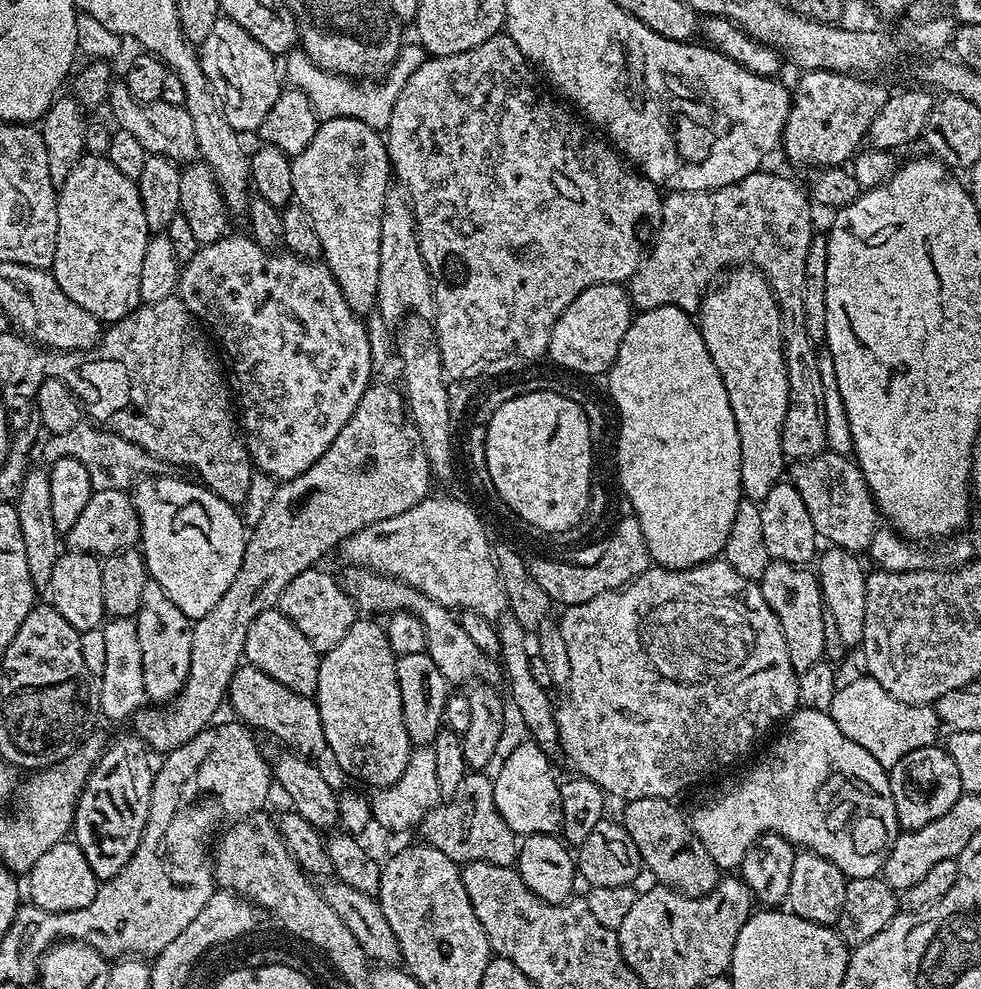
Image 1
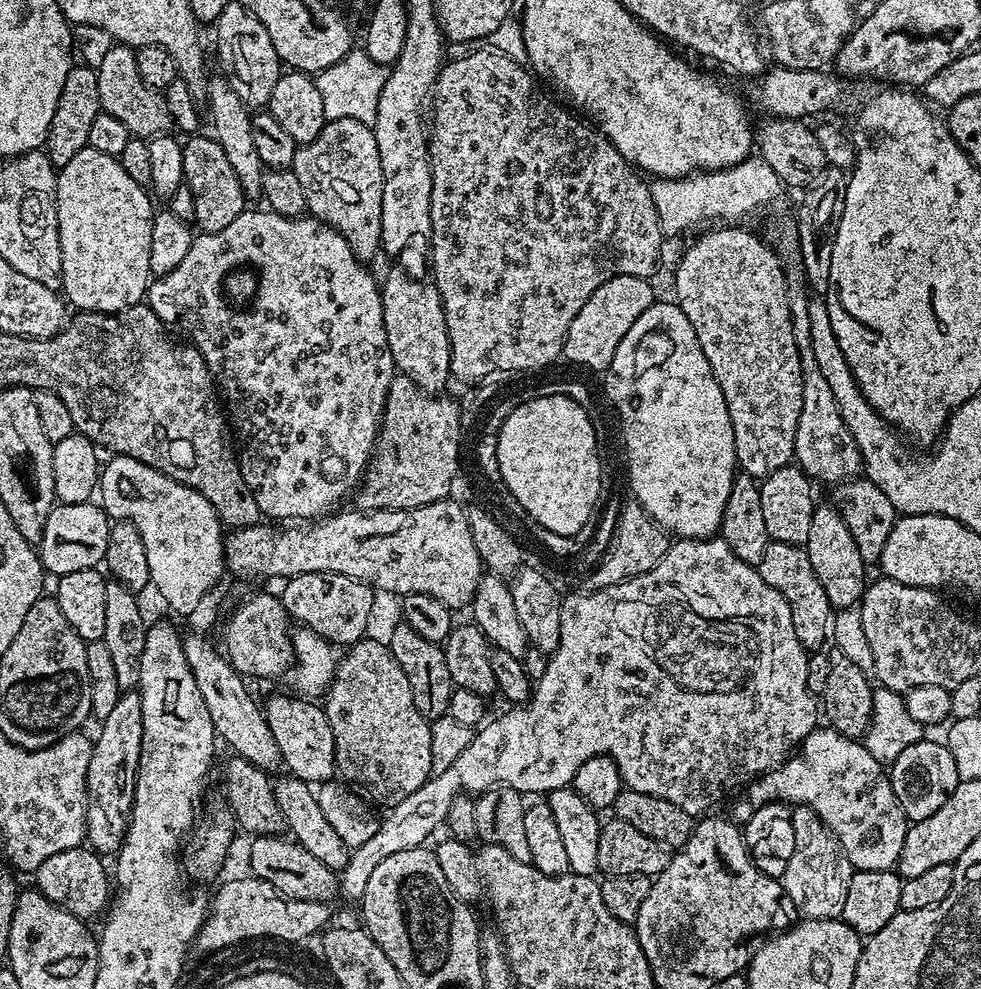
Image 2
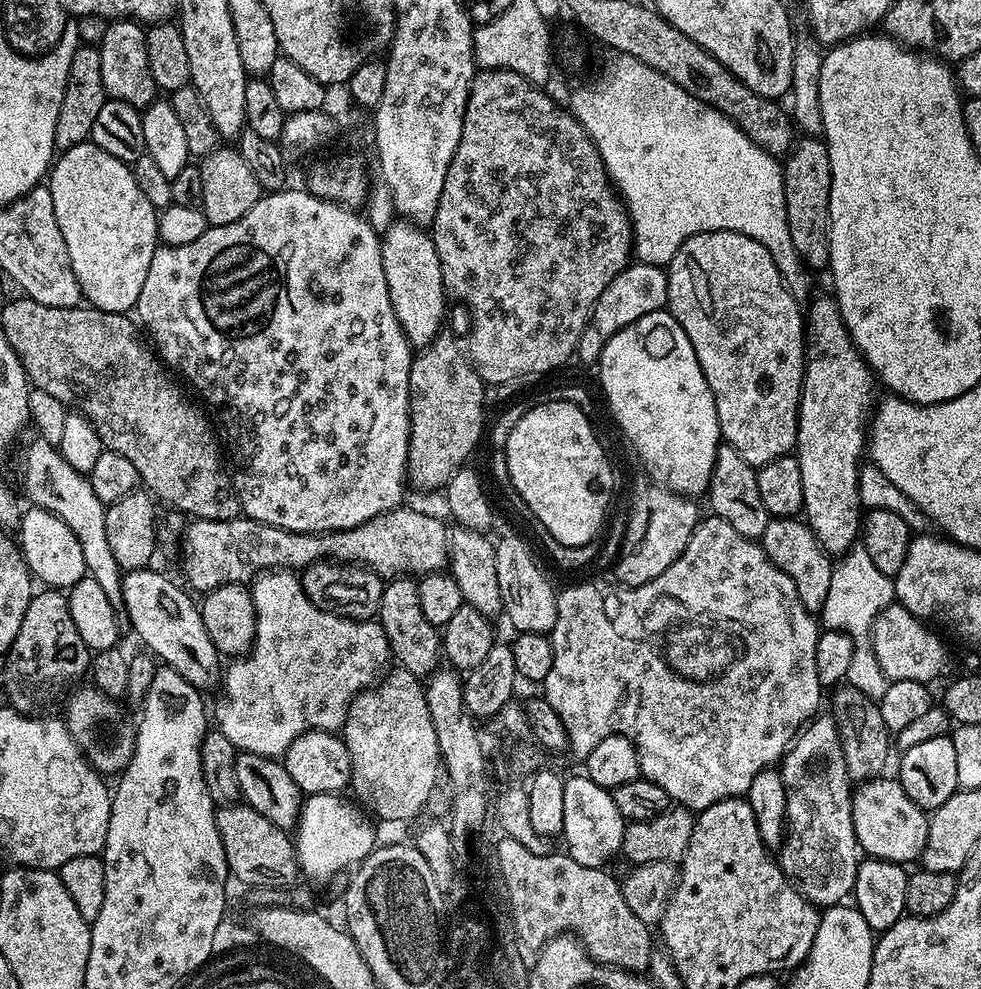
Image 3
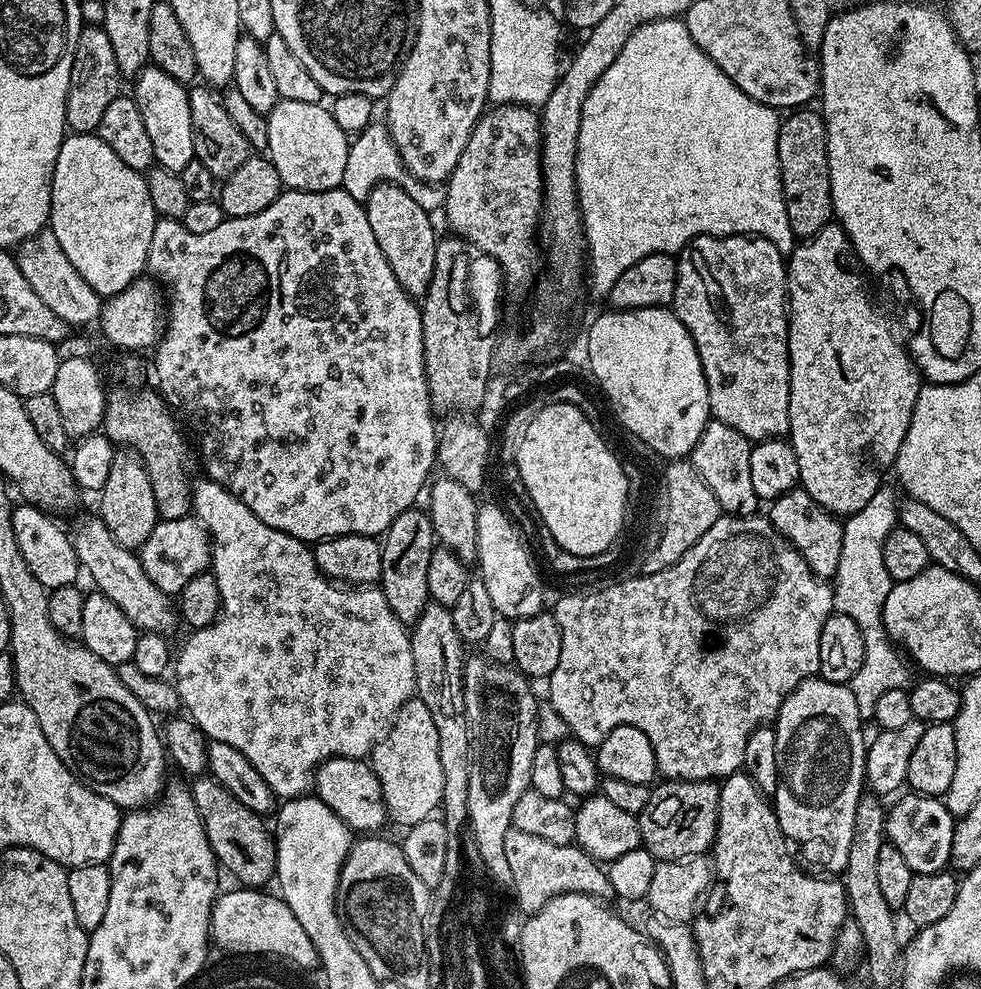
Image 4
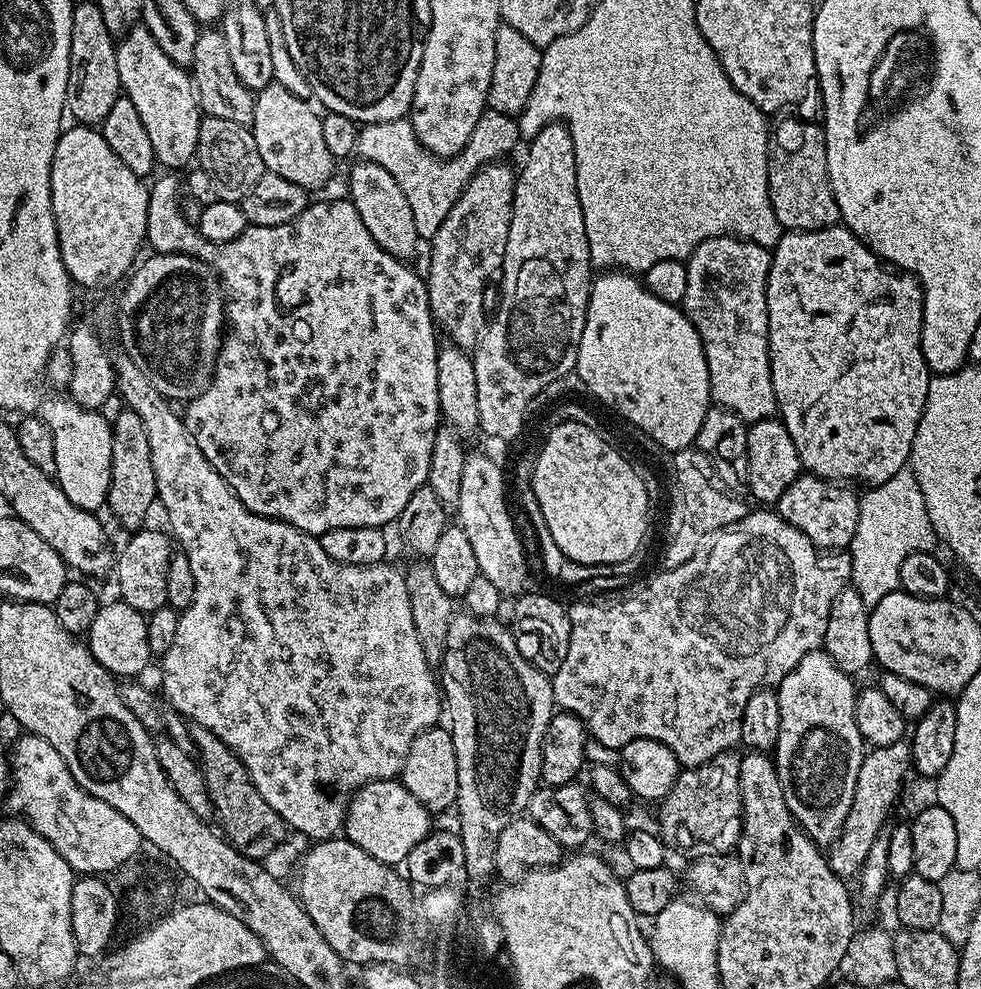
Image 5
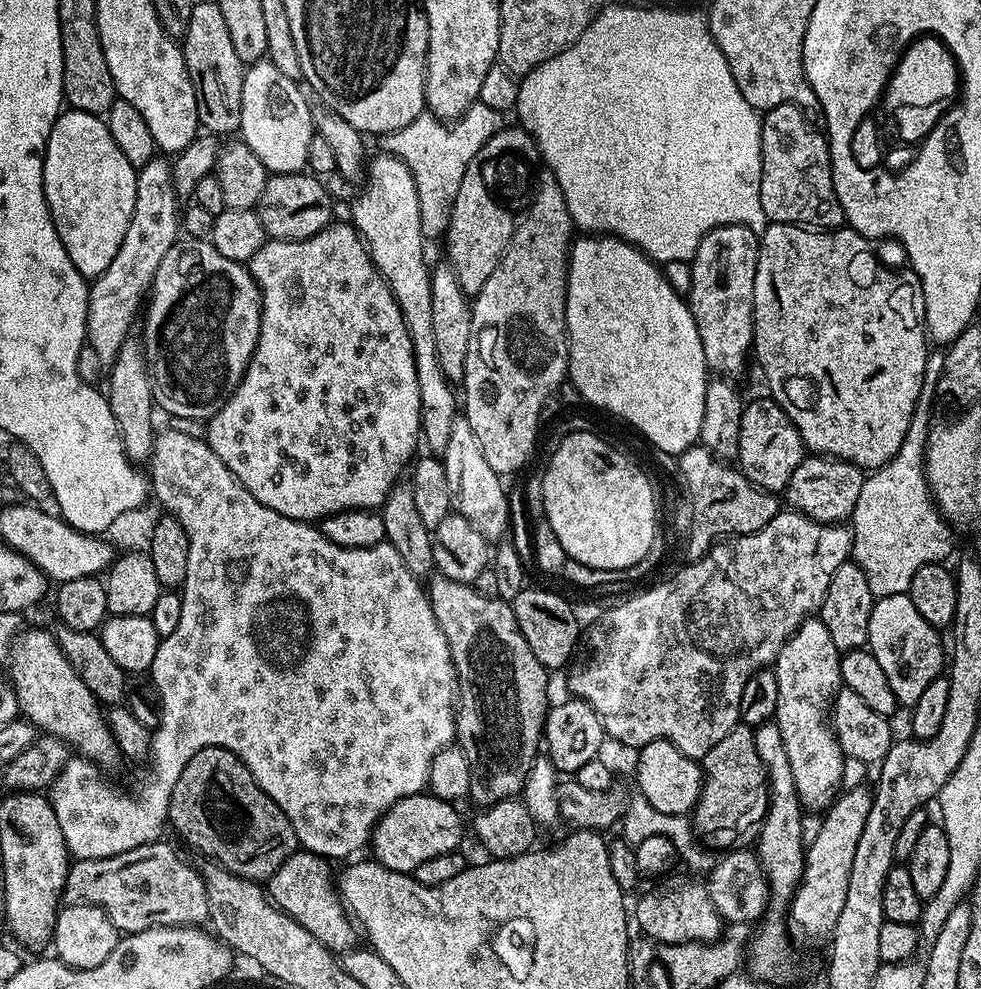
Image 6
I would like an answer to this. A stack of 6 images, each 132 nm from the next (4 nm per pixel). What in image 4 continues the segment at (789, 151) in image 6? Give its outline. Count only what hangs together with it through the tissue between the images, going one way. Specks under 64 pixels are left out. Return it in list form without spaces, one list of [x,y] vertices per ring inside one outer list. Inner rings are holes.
[[[800,110],[789,120],[785,119],[778,134],[778,166],[782,178],[782,194],[786,202],[786,218],[790,218],[790,230],[797,238],[818,234],[833,219],[832,191],[830,190],[830,166],[828,165],[828,135],[823,115],[819,111]]]

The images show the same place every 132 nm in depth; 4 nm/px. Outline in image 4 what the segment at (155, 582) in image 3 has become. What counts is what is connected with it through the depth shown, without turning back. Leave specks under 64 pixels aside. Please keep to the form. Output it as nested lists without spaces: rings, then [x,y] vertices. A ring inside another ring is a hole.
[[[92,514],[85,520],[78,521],[76,529],[71,529],[70,535],[76,557],[80,559],[81,569],[85,573],[89,572],[93,582],[96,583],[93,584],[95,591],[106,594],[106,598],[110,598],[110,602],[117,604],[122,609],[122,614],[126,614],[126,618],[130,618],[130,622],[140,632],[171,633],[171,628],[178,624],[178,608],[173,597],[158,590],[158,586],[154,586],[154,582],[150,582],[150,578],[146,578],[146,570],[142,570],[139,555],[133,549],[117,544],[114,534],[110,534],[110,530],[104,525],[104,521],[100,519],[99,515]]]

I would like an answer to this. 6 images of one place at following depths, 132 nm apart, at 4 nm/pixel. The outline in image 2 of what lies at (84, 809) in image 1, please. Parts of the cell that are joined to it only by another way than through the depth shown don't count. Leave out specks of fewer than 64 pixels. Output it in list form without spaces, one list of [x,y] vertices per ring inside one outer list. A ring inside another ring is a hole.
[[[128,690],[114,702],[114,710],[106,714],[99,725],[100,737],[95,737],[92,745],[92,757],[88,767],[88,825],[86,840],[92,851],[101,854],[115,854],[120,851],[126,838],[126,830],[132,822],[132,803],[134,802],[134,786],[138,783],[136,771],[140,761],[140,739],[142,738],[142,702],[139,691]]]

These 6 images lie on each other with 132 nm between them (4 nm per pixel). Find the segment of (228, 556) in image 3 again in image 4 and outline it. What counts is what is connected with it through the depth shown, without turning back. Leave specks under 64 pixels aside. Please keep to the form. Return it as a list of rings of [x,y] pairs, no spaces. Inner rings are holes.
[[[191,515],[180,520],[160,520],[150,530],[150,538],[138,549],[146,578],[167,596],[175,597],[190,582],[190,578],[205,575],[212,562],[212,542],[208,531]]]

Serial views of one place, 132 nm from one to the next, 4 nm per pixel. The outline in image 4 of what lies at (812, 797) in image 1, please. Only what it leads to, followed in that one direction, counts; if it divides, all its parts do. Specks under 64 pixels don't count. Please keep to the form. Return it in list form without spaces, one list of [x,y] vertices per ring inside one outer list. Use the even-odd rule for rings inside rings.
[[[919,794],[901,795],[896,805],[887,809],[887,839],[898,851],[913,874],[934,874],[945,871],[952,858],[956,820],[943,799]]]

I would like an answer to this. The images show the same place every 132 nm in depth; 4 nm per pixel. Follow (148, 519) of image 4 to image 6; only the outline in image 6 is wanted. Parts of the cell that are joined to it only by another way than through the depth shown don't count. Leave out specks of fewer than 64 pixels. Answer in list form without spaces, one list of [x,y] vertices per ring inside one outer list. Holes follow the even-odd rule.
[[[125,339],[122,342],[122,348],[118,350],[118,358],[111,364],[109,372],[112,373],[108,376],[106,395],[110,410],[114,414],[114,422],[118,426],[118,434],[122,438],[122,446],[133,464],[143,465],[143,460],[145,463],[152,459],[152,447],[158,431],[157,425],[152,425],[154,401],[143,343],[139,339]]]

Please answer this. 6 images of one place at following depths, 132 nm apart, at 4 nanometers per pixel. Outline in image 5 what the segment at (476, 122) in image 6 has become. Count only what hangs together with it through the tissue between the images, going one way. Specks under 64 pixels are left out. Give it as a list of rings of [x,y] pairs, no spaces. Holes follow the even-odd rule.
[[[488,108],[478,118],[478,126],[474,126],[474,134],[470,134],[470,142],[462,146],[453,156],[436,156],[414,134],[411,119],[391,120],[390,122],[374,122],[365,124],[356,134],[355,155],[361,160],[378,162],[382,170],[388,171],[398,182],[402,194],[406,194],[406,202],[410,202],[410,210],[414,210],[414,226],[418,226],[421,238],[431,238],[438,234],[438,226],[446,222],[446,214],[450,214],[450,206],[458,202],[462,190],[474,178],[474,174],[483,164],[501,159],[503,152],[512,152],[516,143],[521,143],[520,126],[515,115],[499,113]]]

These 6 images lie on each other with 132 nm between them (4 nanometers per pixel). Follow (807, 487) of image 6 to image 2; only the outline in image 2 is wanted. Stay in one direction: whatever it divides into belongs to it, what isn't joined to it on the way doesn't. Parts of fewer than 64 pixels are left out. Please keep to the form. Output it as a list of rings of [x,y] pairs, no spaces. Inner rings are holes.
[[[773,540],[766,546],[766,554],[762,554],[762,562],[758,565],[762,582],[774,586],[782,598],[790,606],[790,618],[794,618],[794,634],[798,634],[798,642],[802,642],[805,650],[820,650],[830,640],[830,625],[834,619],[832,603],[826,598],[826,590],[822,590],[822,582],[814,574],[814,566],[810,566],[807,551],[799,544],[787,544]]]

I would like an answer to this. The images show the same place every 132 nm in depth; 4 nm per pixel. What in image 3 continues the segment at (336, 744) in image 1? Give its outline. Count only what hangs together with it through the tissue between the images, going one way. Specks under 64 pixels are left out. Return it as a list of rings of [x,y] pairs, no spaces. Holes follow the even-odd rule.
[[[399,666],[385,671],[379,683],[352,699],[342,739],[350,754],[351,795],[373,817],[412,820],[423,810],[436,788],[442,761],[421,677]]]

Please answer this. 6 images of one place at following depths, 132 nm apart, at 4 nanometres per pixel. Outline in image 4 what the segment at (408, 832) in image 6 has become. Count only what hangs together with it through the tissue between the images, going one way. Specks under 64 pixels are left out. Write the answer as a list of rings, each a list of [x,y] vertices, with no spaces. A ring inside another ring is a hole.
[[[335,756],[333,760],[321,764],[314,777],[314,792],[322,802],[326,802],[326,806],[330,806],[330,810],[334,810],[334,814],[338,814],[338,818],[342,818],[342,822],[346,822],[357,833],[379,833],[380,827],[388,820],[382,786],[367,759]]]

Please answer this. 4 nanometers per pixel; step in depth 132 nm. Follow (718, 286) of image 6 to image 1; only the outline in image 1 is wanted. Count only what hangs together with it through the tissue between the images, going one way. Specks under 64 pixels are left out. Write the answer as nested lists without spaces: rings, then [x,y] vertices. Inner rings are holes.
[[[751,266],[737,267],[732,274],[733,276],[720,289],[717,287],[701,300],[698,327],[706,342],[706,350],[726,386],[730,410],[734,410],[734,422],[738,426],[740,439],[741,493],[747,499],[759,502],[766,498],[766,494],[770,494],[770,490],[774,490],[776,484],[781,483],[783,476],[780,475],[783,472],[785,475],[786,472],[786,457],[782,450],[782,426],[788,409],[790,382],[784,357],[784,331],[780,328],[780,307],[765,276]]]

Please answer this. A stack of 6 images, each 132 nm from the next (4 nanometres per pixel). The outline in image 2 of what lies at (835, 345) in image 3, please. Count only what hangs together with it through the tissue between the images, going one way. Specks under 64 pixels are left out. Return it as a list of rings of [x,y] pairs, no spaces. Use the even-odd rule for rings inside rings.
[[[817,503],[814,519],[810,522],[806,551],[810,566],[814,566],[814,574],[818,582],[822,582],[822,590],[826,590],[826,598],[832,603],[833,609],[856,608],[864,596],[866,565],[862,554],[858,554],[858,545],[854,543],[850,530],[846,530],[846,522],[842,522],[838,510],[831,503]]]

